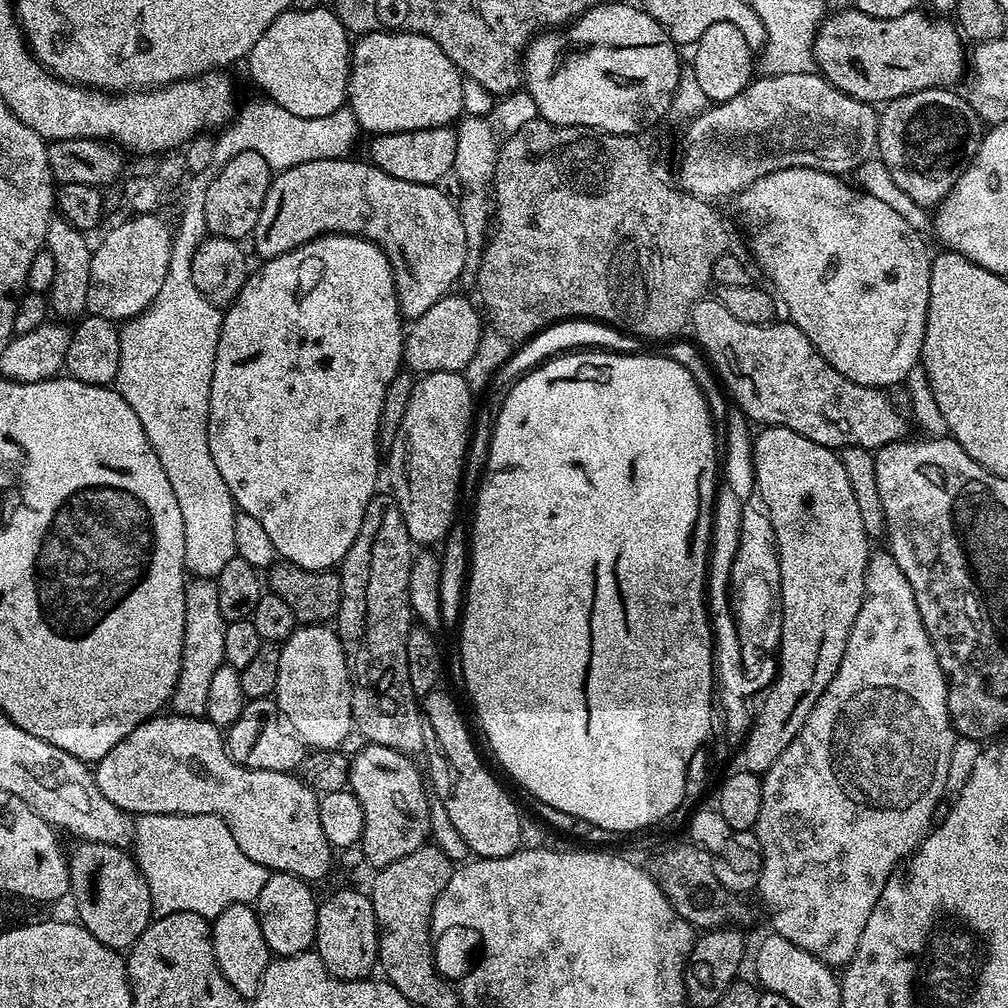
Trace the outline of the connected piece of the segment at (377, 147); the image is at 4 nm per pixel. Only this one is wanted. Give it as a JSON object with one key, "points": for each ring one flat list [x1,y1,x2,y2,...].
{"points":[[452,126,427,128,413,132,381,132,371,137,367,159,375,168,382,169,402,182,436,184,455,166,455,151,458,145,457,129]]}

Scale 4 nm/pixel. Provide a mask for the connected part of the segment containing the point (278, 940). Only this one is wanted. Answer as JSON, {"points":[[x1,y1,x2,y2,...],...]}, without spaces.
{"points":[[273,872,268,877,266,886,262,886,262,894,254,902,256,917,262,926,262,938,266,938,266,946,273,957,293,956,309,951,316,943,316,909,318,900,312,897,309,881,300,880,288,872]]}

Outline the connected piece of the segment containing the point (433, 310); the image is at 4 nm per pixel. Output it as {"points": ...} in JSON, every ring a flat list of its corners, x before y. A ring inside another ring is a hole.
{"points":[[464,294,443,296,437,304,430,306,430,310,426,310,426,314,422,314,417,320,407,325,404,334,403,362,403,367,407,371,413,374,463,373,467,363,474,358,475,351,478,350,481,336,486,332,481,309,475,303,472,305,467,298,469,297],[480,316,482,321,480,321]]}

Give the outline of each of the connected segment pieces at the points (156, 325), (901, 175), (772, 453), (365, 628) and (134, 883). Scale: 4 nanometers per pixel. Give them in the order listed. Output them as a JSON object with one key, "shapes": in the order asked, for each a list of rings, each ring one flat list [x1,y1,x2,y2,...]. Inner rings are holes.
{"shapes":[[[259,99,237,109,232,120,215,137,214,153,209,165,203,171,189,175,183,189,185,192,180,232,178,228,172,242,166,282,162,282,162,290,158,290,158,298,154,298,152,305,133,320,123,321,120,328,120,357,114,387,130,406,130,410,138,414,142,430,146,430,146,438,150,446,154,446,154,454,158,454,158,462,162,462,166,478,170,478,170,487,178,497,178,506,182,509,182,526,186,534,184,567,196,578,215,578,237,556,234,546,234,522,238,515,236,501,233,500,222,474,218,474,218,466,214,466,208,441,210,382,214,374,214,358,218,350,224,312,214,307,198,290,198,286,194,286,192,273,194,250,198,250,205,236,209,235,206,226,206,193,210,184,221,174,222,167,243,151,254,150,256,154,261,154,273,171,277,172,301,165,302,162,345,159,351,153,349,151,353,148,358,134,360,135,359,124,352,110,346,106,322,118,304,119,292,114,290,110,283,109,272,100]],[[927,88,889,100,879,109,878,119,878,160,880,156,889,178,896,183,897,190,902,195,909,196,918,207,928,210,935,209,937,204,941,204,948,197,950,190,968,167,968,162,974,158,986,131,980,115,968,105,967,99,961,93,959,96,952,88]],[[764,426,755,433,752,453,756,492,770,518,781,579,778,593,780,669,756,712,756,725,747,729,742,741,744,749,740,752,743,771,763,774,778,762,778,754,798,738,798,730,806,726,810,710,814,710,818,698,822,698,826,686,830,686,830,678,838,674,854,618,858,618,858,610,862,610,870,538,862,526,862,514,858,514,854,490,850,490,850,478,846,478,846,470,833,449,818,446,818,442,810,442,810,438,802,438,802,434,789,428]],[[391,494,373,496,362,518,362,530,354,538,354,546,338,566,342,582,342,602,334,621,340,637,348,675,352,681,352,722,367,743,386,746,404,755,417,757,424,751,424,726,418,698,410,686,410,670,406,662,406,638,414,627,414,613,410,602,410,570,414,559,414,545,406,530,402,510]],[[85,840,67,853,70,896,76,899,79,923,107,948,127,950,154,919,150,886,125,849]]]}

